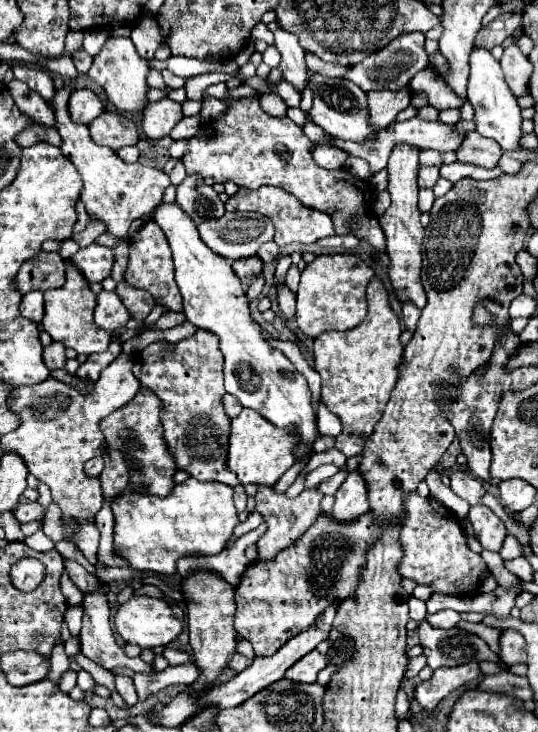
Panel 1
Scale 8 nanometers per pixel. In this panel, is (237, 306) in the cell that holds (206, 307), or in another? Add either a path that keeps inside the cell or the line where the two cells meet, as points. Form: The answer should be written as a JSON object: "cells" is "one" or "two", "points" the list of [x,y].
{"cells":"one","points":[[221,306]]}

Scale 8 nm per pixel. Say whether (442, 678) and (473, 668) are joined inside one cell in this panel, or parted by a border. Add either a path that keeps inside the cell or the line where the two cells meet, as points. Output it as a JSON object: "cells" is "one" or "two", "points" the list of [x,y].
{"cells":"one","points":[[459,680]]}

